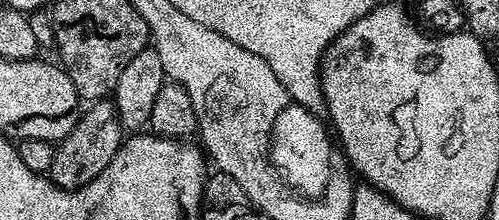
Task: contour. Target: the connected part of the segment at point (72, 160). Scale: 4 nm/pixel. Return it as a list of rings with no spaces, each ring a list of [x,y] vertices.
[[[98,100],[88,107],[89,111],[78,117],[75,128],[55,146],[55,160],[51,164],[47,175],[50,182],[54,182],[64,190],[77,190],[80,186],[86,186],[115,156],[123,141],[123,127],[117,107],[109,100]]]

